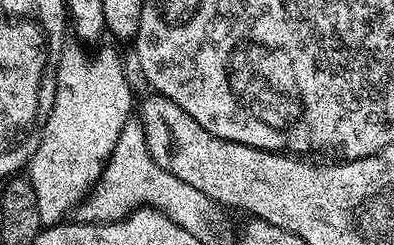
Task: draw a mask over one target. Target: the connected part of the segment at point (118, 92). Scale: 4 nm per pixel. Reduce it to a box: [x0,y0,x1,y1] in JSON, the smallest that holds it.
[26,44,133,226]

